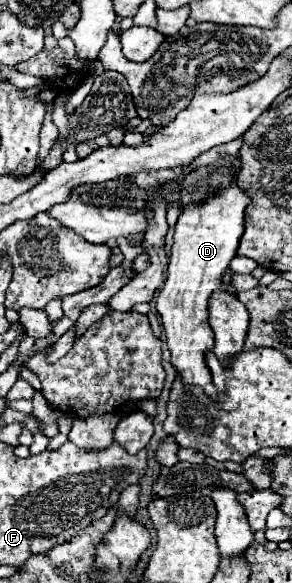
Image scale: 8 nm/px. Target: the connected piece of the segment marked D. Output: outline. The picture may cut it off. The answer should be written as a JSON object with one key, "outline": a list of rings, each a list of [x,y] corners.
{"outline":[[[231,184],[203,204],[189,206],[181,212],[175,224],[167,280],[155,300],[175,372],[183,384],[201,386],[209,398],[217,396],[209,366],[205,362],[207,352],[215,346],[215,336],[209,326],[209,298],[221,288],[221,278],[229,268],[229,262],[235,258],[239,240],[243,236],[245,208],[249,202],[249,196],[237,184]]]}

